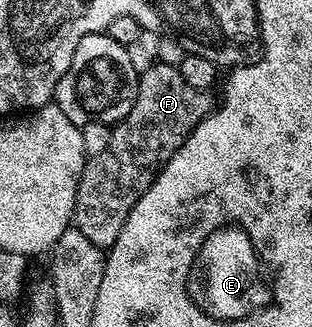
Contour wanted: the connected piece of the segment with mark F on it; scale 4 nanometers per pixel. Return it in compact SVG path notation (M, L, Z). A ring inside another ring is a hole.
M153 64L138 79L138 95L132 112L110 131L108 148L100 156L87 158L76 188L73 229L84 232L92 244L103 248L114 245L128 212L148 192L156 176L184 140L212 112L210 98L198 86L186 82L176 66Z

